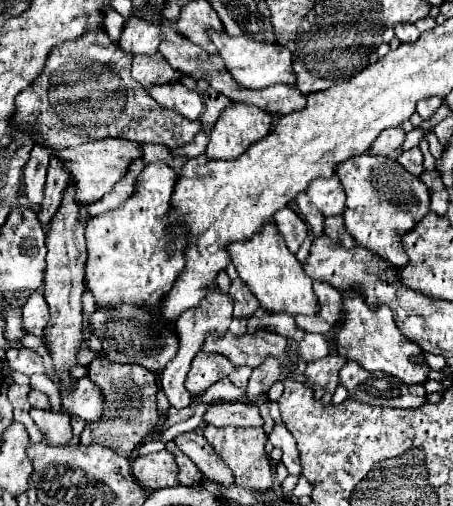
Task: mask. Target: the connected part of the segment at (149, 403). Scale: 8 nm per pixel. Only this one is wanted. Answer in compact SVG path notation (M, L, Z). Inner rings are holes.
M95 361L91 365L89 377L103 387L103 395L107 395L107 403L111 401L111 419L103 419L101 423L89 423L81 433L81 443L87 445L91 439L101 441L103 445L111 447L119 455L129 457L129 453L143 443L143 439L157 429L159 413L157 413L157 377L153 371L141 365L119 365L111 361ZM115 407L115 417L113 417Z

